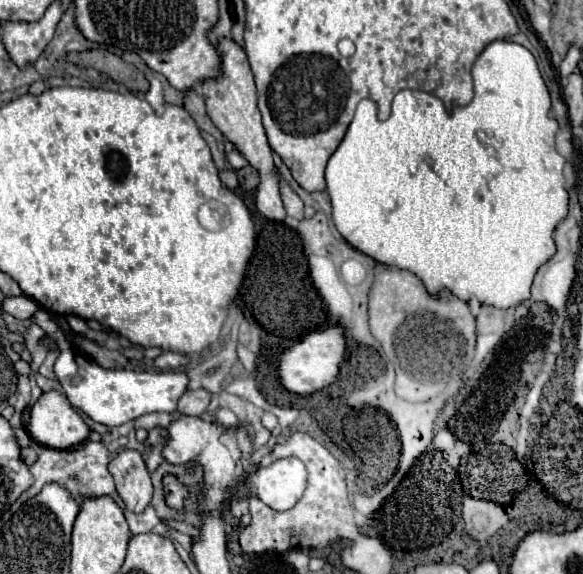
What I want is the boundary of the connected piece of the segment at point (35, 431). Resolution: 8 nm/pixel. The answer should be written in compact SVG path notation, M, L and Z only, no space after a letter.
M46 392L40 396L40 400L32 406L32 416L30 416L30 428L28 428L30 436L42 444L42 446L50 446L50 448L58 448L58 450L68 450L74 448L78 444L84 442L101 440L100 434L88 428L88 424L82 420L82 416L70 406L70 402L66 400L64 394L60 392Z

